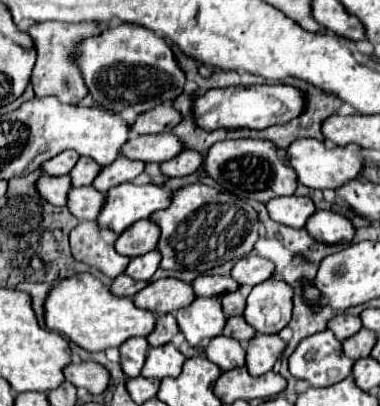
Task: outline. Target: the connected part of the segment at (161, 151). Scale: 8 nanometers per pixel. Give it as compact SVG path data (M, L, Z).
M156 133L156 135L138 135L128 139L120 155L128 159L138 159L138 161L156 161L162 163L166 159L172 159L182 151L182 143L178 141L176 135L172 133Z

